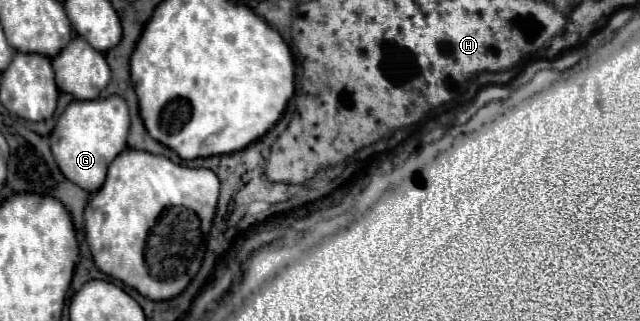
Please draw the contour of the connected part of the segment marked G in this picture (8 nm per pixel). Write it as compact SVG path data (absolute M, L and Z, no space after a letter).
M119 95L93 101L71 101L49 137L53 157L61 173L89 193L99 191L99 187L105 183L111 161L127 149L129 127L129 107Z

